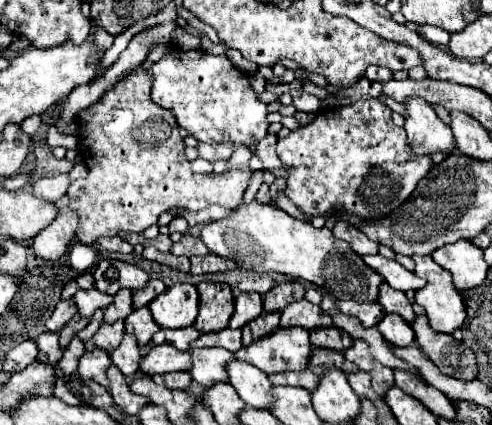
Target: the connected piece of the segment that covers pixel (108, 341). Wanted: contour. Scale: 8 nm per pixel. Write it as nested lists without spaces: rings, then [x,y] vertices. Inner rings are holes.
[[[118,320],[118,322],[114,322],[114,324],[104,324],[104,326],[94,334],[92,340],[94,340],[96,348],[106,350],[106,352],[112,352],[112,350],[116,350],[116,346],[120,346],[122,336],[124,336],[124,322]]]

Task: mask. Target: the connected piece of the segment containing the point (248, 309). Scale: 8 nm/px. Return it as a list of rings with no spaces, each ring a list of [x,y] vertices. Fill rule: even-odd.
[[[236,292],[236,308],[230,318],[230,328],[242,328],[244,322],[250,322],[252,318],[258,318],[262,314],[262,298],[260,294],[244,294]]]

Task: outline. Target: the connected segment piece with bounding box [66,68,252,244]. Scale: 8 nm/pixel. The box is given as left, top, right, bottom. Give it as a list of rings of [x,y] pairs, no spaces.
[[[136,68],[130,76],[126,76],[124,80],[120,80],[110,92],[106,92],[94,106],[86,108],[84,112],[80,112],[78,116],[78,152],[80,152],[80,158],[84,160],[86,168],[88,168],[88,176],[86,180],[76,180],[70,184],[66,196],[70,200],[70,208],[78,214],[78,230],[76,230],[76,236],[82,244],[94,244],[98,238],[104,238],[104,236],[118,236],[120,232],[144,232],[146,228],[154,226],[160,218],[162,212],[170,212],[170,210],[178,210],[178,208],[186,208],[186,210],[192,210],[192,212],[198,212],[198,210],[204,210],[212,204],[220,204],[220,206],[226,206],[226,208],[236,208],[242,204],[242,198],[244,198],[244,192],[250,184],[250,178],[252,178],[252,170],[230,170],[226,174],[196,174],[190,170],[190,164],[188,164],[188,158],[184,156],[184,138],[180,136],[180,126],[176,126],[176,118],[172,118],[172,114],[168,114],[168,110],[160,110],[160,106],[156,106],[150,98],[150,88],[152,88],[152,74],[148,74],[148,70],[144,68]]]

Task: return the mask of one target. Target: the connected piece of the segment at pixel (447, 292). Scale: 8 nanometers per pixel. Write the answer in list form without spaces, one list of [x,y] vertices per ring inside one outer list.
[[[414,255],[412,259],[416,262],[414,272],[428,280],[428,284],[416,292],[416,304],[426,310],[430,326],[444,334],[452,334],[454,330],[462,328],[466,308],[460,292],[454,288],[450,272],[438,266],[431,255]]]

